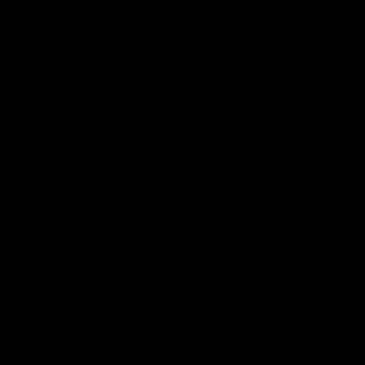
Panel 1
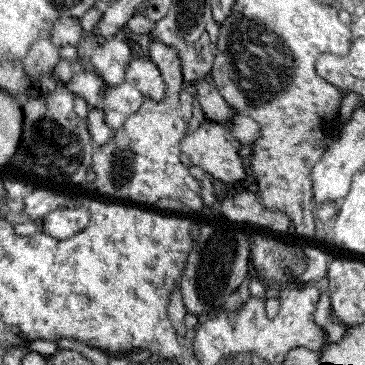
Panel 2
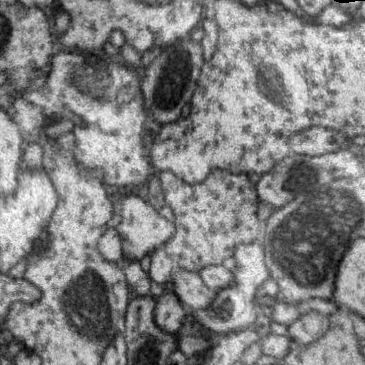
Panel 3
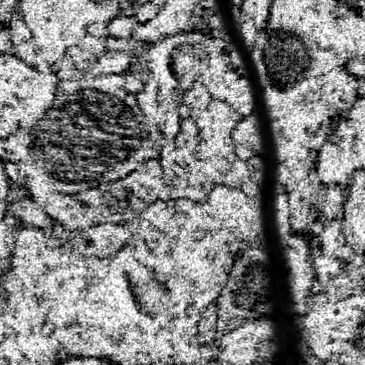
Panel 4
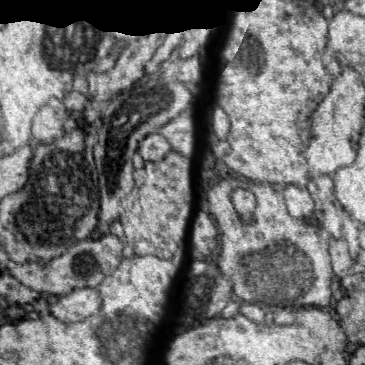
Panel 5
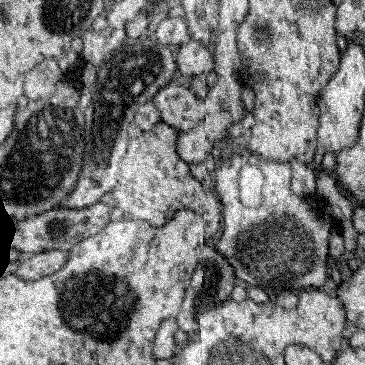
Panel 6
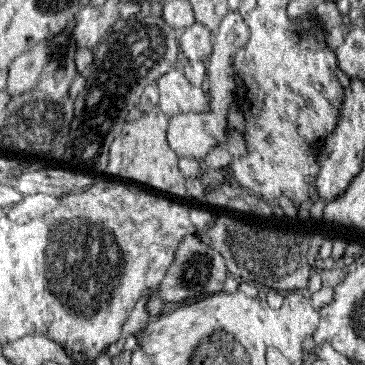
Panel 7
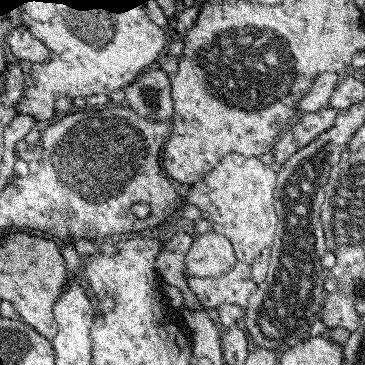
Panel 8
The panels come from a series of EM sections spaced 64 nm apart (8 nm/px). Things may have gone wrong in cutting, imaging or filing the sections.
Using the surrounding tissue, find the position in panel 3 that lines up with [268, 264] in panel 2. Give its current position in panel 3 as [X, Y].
[119, 78]

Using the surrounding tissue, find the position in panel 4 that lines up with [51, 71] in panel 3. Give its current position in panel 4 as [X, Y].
[304, 296]

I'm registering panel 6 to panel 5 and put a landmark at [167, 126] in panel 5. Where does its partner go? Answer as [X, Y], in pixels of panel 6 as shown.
[154, 93]

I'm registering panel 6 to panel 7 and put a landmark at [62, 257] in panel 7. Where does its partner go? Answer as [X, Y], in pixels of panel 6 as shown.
[73, 304]

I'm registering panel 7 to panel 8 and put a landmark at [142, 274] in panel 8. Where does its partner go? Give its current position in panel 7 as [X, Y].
[259, 152]

